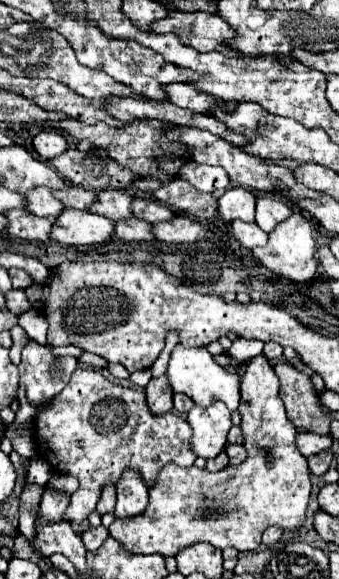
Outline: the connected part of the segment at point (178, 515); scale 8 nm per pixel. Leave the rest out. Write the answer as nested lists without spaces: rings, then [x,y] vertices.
[[[264,355],[254,357],[248,367],[246,375],[240,381],[240,407],[238,413],[242,417],[242,433],[244,433],[244,449],[248,453],[246,461],[240,465],[228,465],[224,471],[210,473],[198,467],[178,467],[174,463],[166,465],[156,485],[150,489],[150,503],[146,511],[132,519],[114,519],[108,527],[110,535],[124,543],[126,549],[132,553],[160,553],[160,555],[176,555],[180,549],[206,541],[216,549],[234,547],[238,551],[254,551],[260,547],[260,539],[264,529],[278,525],[284,531],[296,531],[302,527],[306,519],[306,507],[310,499],[310,471],[306,459],[296,449],[296,427],[286,415],[284,403],[278,395],[278,377]]]

